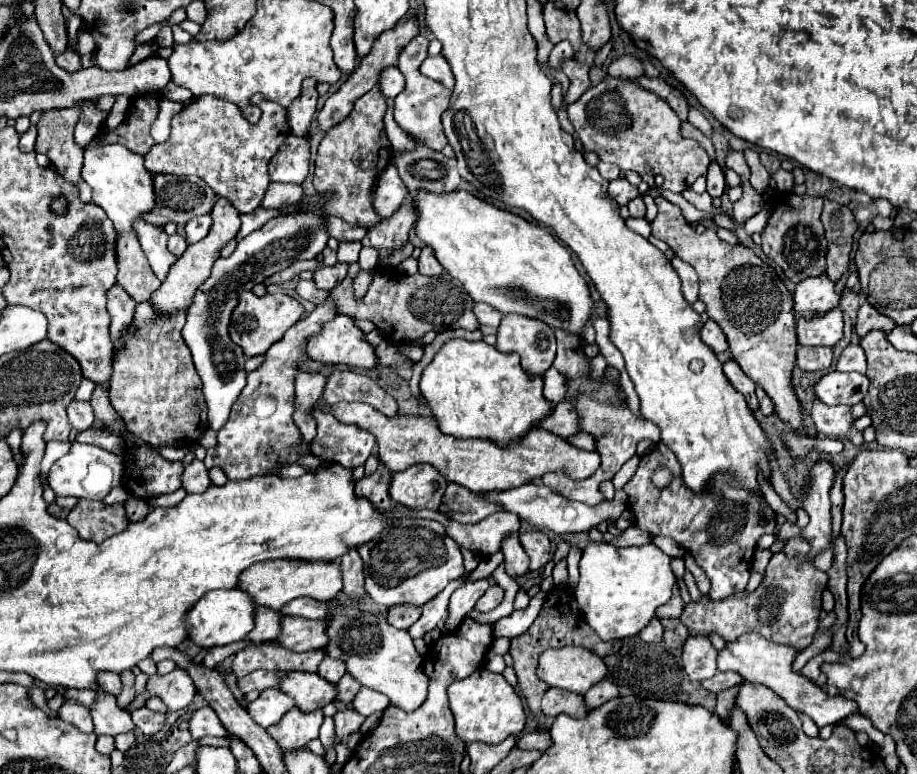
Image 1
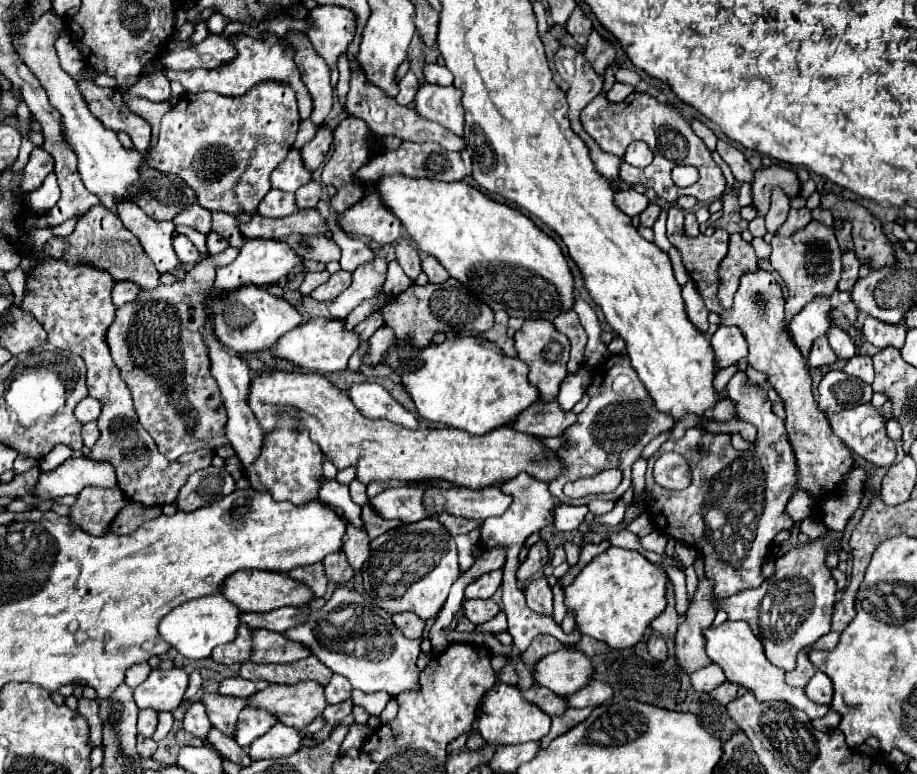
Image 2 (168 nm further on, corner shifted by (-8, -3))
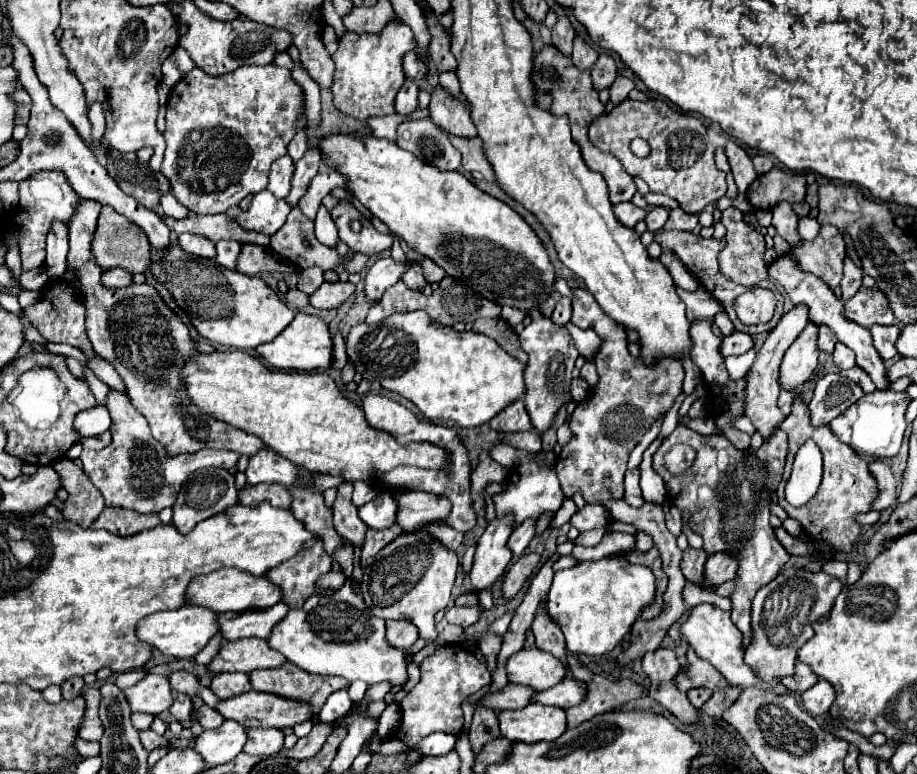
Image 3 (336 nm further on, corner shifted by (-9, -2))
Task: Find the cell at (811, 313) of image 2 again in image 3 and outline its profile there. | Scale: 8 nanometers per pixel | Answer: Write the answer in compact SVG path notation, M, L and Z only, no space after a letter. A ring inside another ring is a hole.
M809 321L783 357L779 375L781 389L795 391L801 383L805 383L817 367L817 357L817 325Z

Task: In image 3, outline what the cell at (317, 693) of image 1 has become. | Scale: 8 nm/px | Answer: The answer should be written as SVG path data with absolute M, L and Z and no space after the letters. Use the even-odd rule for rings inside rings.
M249 691L217 705L217 711L225 719L235 719L245 727L293 727L303 721L311 721L313 709L307 701L291 701L275 697L273 693Z

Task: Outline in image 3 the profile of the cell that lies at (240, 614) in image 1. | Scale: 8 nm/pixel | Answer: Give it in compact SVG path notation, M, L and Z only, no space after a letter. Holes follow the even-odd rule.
M185 605L175 611L161 611L145 617L137 625L139 639L153 645L163 655L171 655L175 659L193 659L207 645L207 641L217 633L219 633L217 613L211 609L203 609L201 605Z

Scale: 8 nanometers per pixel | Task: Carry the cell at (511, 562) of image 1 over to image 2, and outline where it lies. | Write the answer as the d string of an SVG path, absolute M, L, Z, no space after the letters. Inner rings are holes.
M546 578L540 580L532 580L524 592L526 596L526 604L530 606L530 610L542 614L542 616L552 616L552 590L546 582Z

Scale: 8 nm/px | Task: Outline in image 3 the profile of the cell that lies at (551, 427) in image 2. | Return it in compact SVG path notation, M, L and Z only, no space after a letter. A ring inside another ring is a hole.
M517 399L513 405L503 409L503 413L493 417L489 421L489 425L499 433L517 433L517 431L531 431L533 429L523 399Z

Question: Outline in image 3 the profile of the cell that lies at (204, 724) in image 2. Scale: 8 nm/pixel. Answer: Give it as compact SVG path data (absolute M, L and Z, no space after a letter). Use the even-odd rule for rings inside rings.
M175 691L175 701L173 701L173 705L169 707L169 711L173 713L173 717L175 717L177 721L185 723L185 721L191 719L191 709L193 709L193 701L191 701L187 695Z

